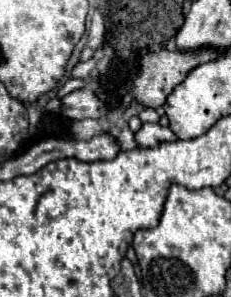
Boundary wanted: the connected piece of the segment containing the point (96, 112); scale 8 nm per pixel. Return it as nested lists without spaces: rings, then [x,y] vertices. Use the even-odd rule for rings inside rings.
[[[87,88],[73,90],[65,98],[61,98],[61,114],[65,118],[75,118],[75,120],[101,118],[107,112],[109,110],[105,108],[105,104],[91,90],[87,90]]]

